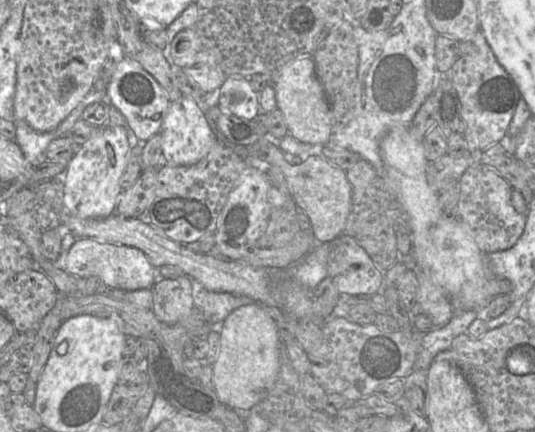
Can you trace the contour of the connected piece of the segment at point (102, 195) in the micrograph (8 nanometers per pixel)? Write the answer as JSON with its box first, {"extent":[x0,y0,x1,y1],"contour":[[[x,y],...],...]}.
{"extent":[62,127,131,218],"contour":[[[98,127],[99,131],[81,146],[62,172],[65,210],[80,218],[106,218],[116,214],[118,197],[122,191],[121,176],[131,151],[127,127]]]}

